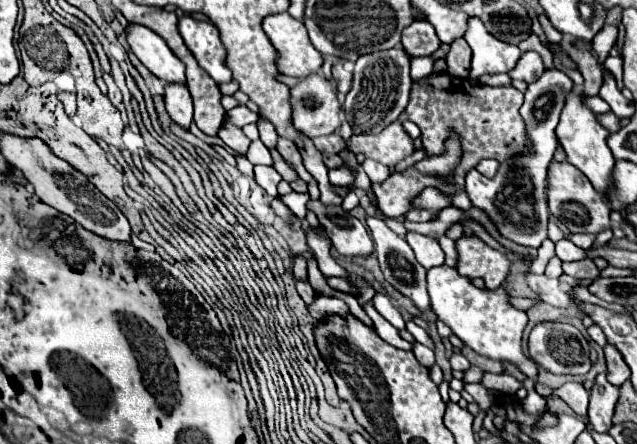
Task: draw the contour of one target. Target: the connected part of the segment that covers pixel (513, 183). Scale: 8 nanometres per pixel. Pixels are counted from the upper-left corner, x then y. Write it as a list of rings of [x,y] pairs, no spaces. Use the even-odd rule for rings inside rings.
[[[557,69],[545,71],[543,77],[539,77],[535,83],[529,83],[525,91],[525,103],[521,107],[525,133],[527,133],[527,139],[531,141],[527,147],[527,153],[521,153],[503,161],[499,167],[499,173],[493,179],[475,177],[475,169],[471,169],[465,177],[467,181],[465,191],[473,207],[483,209],[505,239],[523,247],[539,249],[541,243],[547,239],[549,211],[545,203],[545,177],[547,177],[547,165],[551,163],[553,151],[557,149],[555,125],[559,121],[563,101],[571,89],[573,89],[571,79]]]

